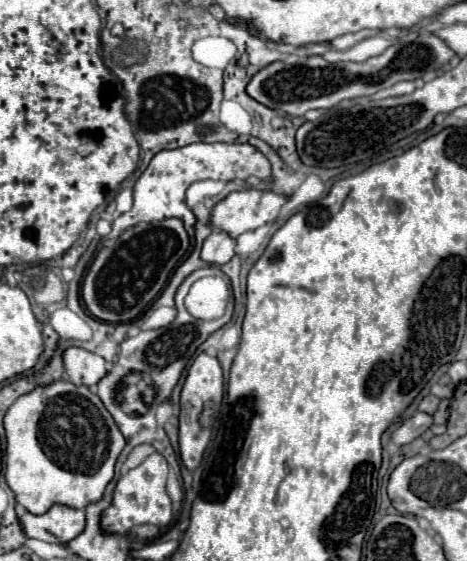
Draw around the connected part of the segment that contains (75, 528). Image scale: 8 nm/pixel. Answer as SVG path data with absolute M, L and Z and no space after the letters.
M53 505L43 515L25 513L21 517L23 533L31 539L43 539L47 543L67 543L83 533L85 513L63 505Z

